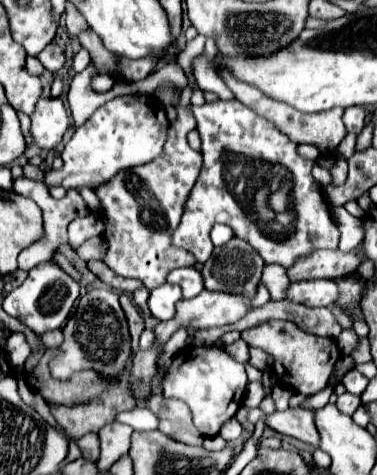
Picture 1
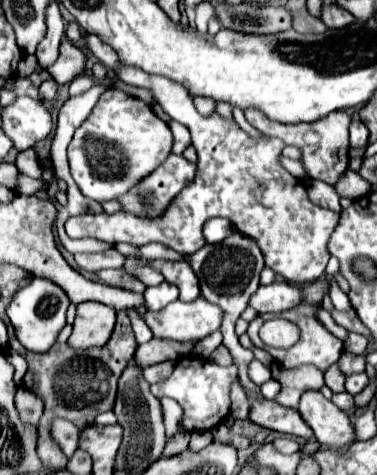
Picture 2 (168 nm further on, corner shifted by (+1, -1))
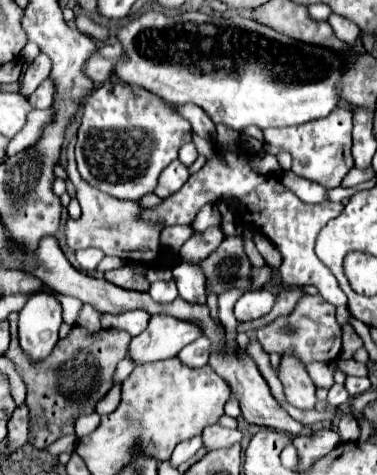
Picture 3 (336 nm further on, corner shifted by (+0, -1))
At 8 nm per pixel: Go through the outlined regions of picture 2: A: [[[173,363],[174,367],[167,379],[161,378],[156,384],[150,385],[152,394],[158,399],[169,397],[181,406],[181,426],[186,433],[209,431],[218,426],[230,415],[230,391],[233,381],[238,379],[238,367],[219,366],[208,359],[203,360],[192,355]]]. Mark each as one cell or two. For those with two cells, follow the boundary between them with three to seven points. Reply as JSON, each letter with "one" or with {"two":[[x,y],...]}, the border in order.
{"A":"one"}

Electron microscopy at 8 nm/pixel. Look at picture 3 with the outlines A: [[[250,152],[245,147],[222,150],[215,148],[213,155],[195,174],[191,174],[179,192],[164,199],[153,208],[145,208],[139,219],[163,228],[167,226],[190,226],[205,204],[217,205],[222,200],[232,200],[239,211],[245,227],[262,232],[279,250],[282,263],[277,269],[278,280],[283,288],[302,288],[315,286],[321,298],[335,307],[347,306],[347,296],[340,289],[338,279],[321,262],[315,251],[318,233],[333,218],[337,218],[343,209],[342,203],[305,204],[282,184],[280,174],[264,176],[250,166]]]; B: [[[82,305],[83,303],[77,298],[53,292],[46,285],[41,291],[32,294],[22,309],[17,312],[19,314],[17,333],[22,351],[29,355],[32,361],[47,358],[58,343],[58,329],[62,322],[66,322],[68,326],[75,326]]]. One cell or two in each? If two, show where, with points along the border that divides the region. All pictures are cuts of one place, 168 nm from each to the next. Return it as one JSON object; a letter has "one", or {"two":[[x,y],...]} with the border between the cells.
{"A":"one","B":{"two":[[42,290],[50,292],[59,301],[64,321]]}}

